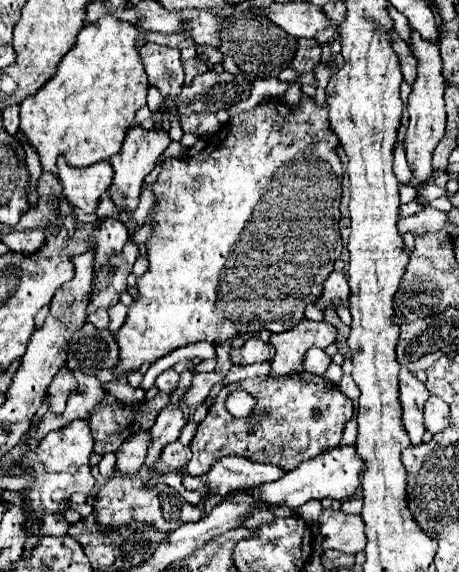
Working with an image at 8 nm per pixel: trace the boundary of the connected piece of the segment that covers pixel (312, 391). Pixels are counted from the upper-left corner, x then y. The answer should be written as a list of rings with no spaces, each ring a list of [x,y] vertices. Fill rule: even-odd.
[[[310,372],[282,378],[260,376],[254,380],[228,384],[220,390],[206,418],[198,424],[198,434],[190,442],[192,460],[186,468],[182,468],[182,472],[202,476],[224,456],[242,456],[254,462],[276,464],[290,472],[304,460],[310,460],[328,448],[336,448],[342,440],[346,422],[352,418],[352,412],[352,400],[344,396],[336,384]],[[238,388],[256,398],[256,406],[246,418],[234,418],[226,410],[226,396]]]

